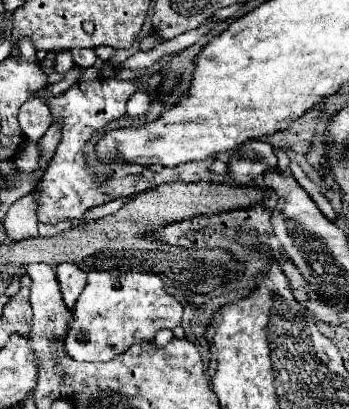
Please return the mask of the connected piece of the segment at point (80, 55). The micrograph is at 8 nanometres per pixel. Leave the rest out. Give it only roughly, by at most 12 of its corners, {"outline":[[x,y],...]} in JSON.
{"outline":[[71,50],[73,62],[79,68],[91,68],[97,62],[93,50]]}

